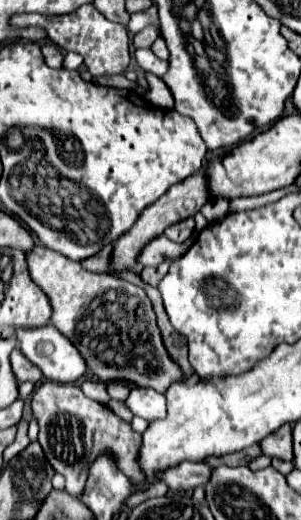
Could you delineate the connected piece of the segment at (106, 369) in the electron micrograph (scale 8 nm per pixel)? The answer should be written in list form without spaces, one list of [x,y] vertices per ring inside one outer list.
[[[41,245],[33,253],[27,253],[27,263],[33,281],[51,301],[51,323],[77,347],[99,381],[125,381],[137,387],[151,387],[159,393],[181,381],[181,367],[169,357],[153,305],[141,287],[111,275],[89,273],[81,263],[69,261]]]

